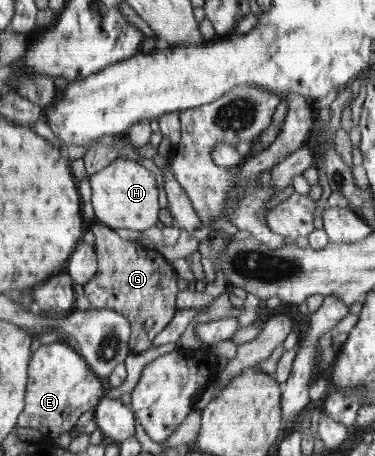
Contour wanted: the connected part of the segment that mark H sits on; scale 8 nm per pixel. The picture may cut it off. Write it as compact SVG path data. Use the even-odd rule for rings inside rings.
M117 159L90 176L94 221L113 230L127 228L143 231L159 220L159 189L155 176L133 160Z

